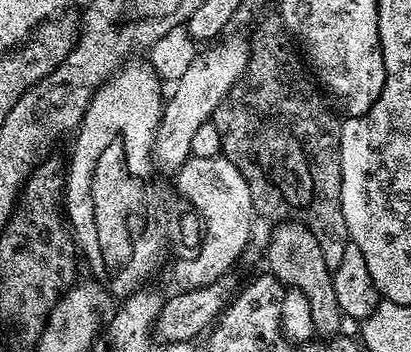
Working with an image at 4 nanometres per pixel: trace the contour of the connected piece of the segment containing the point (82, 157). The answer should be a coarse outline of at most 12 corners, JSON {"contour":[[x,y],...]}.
{"contour":[[132,58],[92,95],[65,171],[76,248],[104,270],[89,197],[91,159],[111,130],[161,111],[161,79]]}

